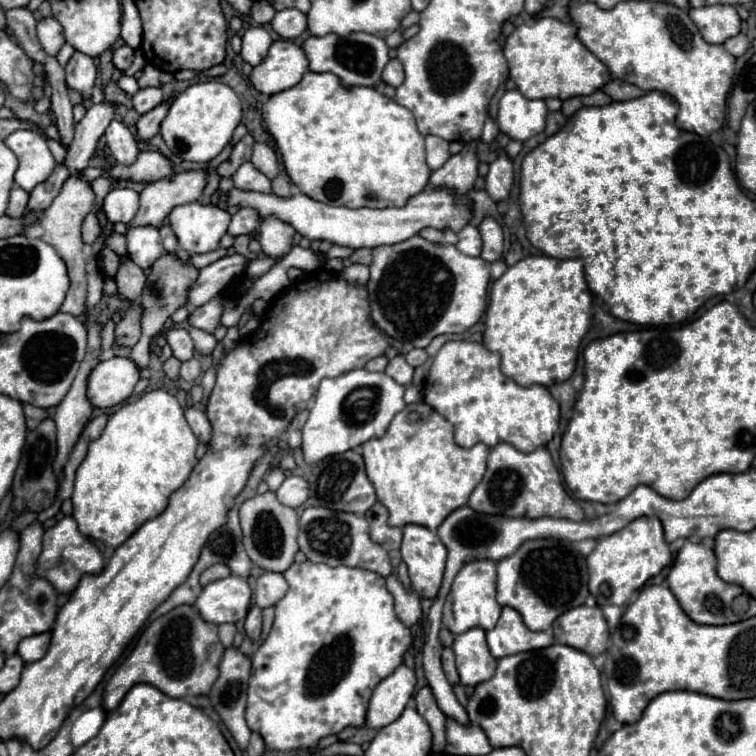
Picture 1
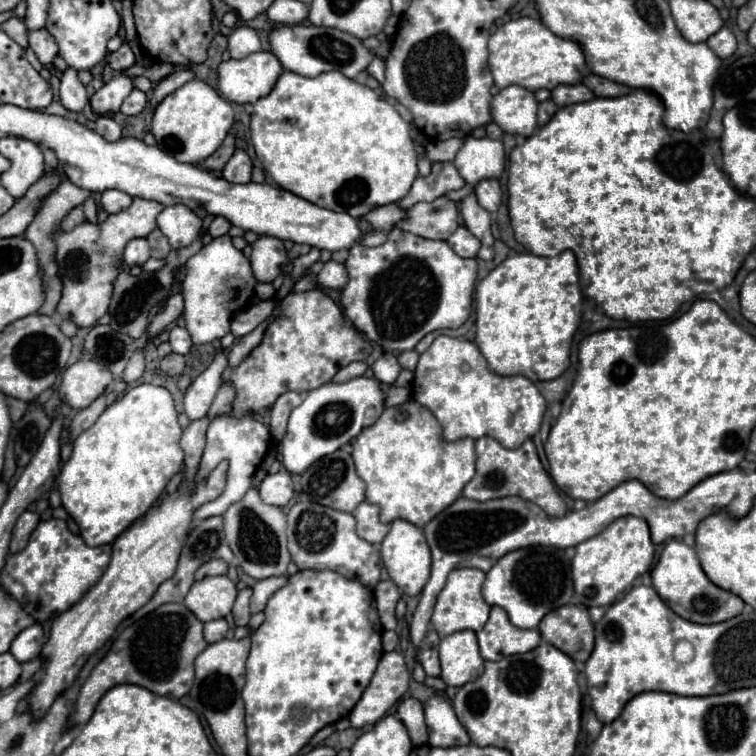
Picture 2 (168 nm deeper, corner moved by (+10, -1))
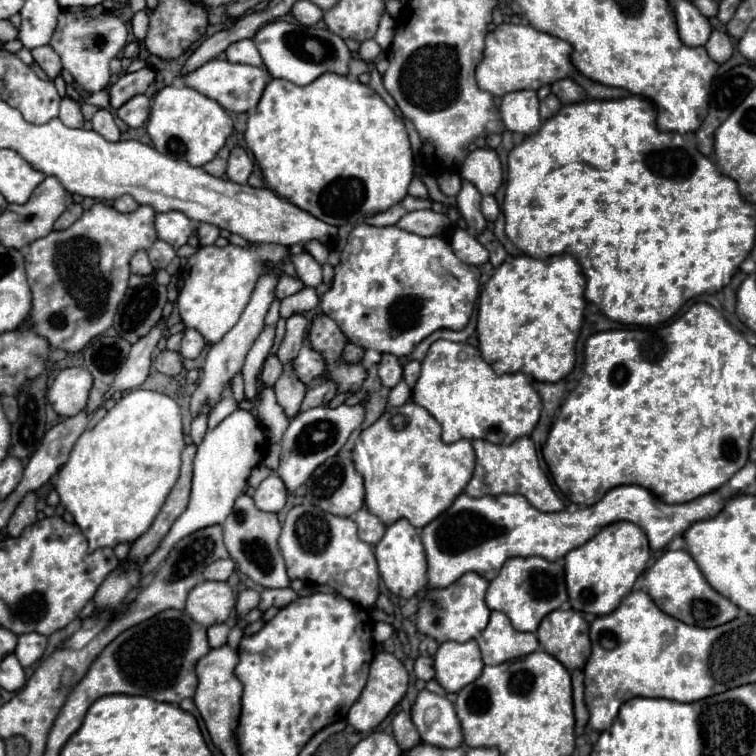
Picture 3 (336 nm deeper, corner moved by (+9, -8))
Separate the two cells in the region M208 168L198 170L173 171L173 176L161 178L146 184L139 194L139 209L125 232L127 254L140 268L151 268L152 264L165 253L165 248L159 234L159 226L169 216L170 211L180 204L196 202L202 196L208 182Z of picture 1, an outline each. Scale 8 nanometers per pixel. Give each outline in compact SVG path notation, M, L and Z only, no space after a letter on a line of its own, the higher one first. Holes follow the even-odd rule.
M208 168L173 171L173 176L146 184L139 194L139 209L129 227L154 226L159 229L170 211L180 204L196 202L208 182Z
M128 226L125 240L128 256L143 269L151 268L165 253L159 229L154 226Z

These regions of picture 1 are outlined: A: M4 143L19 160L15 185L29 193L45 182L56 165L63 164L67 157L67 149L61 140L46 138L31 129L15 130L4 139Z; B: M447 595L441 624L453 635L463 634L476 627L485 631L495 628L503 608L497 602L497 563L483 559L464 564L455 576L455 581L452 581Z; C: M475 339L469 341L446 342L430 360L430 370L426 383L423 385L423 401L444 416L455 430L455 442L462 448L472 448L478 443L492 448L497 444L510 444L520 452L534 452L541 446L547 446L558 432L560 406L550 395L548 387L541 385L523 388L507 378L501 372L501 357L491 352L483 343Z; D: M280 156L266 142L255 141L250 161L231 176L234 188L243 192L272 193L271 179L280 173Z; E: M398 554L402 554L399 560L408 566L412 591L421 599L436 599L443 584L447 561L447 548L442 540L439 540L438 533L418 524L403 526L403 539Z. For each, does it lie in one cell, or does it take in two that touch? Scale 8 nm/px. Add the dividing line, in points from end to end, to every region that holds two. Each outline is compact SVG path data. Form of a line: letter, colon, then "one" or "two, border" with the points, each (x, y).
A: two, border (47, 138), (47, 145), (57, 164)
B: one
C: one
D: two, border (249, 162), (267, 177), (271, 178)
E: one

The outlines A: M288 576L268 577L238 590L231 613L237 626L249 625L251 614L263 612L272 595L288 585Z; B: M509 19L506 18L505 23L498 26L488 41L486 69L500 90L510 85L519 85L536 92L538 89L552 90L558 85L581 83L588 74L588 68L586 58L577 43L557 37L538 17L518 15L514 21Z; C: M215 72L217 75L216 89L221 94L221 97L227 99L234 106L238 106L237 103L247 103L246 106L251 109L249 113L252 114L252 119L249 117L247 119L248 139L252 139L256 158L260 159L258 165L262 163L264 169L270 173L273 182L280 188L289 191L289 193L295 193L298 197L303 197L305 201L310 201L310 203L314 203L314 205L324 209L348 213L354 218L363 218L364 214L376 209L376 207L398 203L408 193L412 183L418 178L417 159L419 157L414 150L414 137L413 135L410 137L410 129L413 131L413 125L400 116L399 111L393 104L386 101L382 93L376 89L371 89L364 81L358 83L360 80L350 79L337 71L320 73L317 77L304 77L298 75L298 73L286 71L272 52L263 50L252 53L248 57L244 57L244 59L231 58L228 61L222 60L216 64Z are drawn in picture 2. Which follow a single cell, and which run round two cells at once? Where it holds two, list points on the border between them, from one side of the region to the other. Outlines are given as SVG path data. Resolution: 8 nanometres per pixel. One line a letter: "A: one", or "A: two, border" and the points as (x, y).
A: two, border (251, 585), (248, 604), (250, 614)
B: one
C: two, border (285, 70), (277, 77), (271, 89), (264, 96), (248, 105)

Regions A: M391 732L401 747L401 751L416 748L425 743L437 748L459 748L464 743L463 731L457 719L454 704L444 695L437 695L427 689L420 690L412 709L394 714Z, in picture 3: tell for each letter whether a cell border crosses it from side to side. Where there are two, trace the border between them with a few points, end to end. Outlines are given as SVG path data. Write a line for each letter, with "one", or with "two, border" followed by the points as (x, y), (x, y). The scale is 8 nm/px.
A: two, border (410, 711), (412, 723), (416, 727), (422, 742)

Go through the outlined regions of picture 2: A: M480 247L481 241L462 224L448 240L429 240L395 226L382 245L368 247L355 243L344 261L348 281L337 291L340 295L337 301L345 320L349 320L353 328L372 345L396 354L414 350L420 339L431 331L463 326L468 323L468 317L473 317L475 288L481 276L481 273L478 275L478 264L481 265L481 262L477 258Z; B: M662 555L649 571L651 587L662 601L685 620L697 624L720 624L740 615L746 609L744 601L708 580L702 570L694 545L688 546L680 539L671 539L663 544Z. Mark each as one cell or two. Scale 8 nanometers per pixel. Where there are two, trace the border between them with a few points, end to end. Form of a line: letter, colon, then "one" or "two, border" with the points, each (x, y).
A: two, border (447, 240), (447, 244), (460, 256), (476, 258)
B: one

